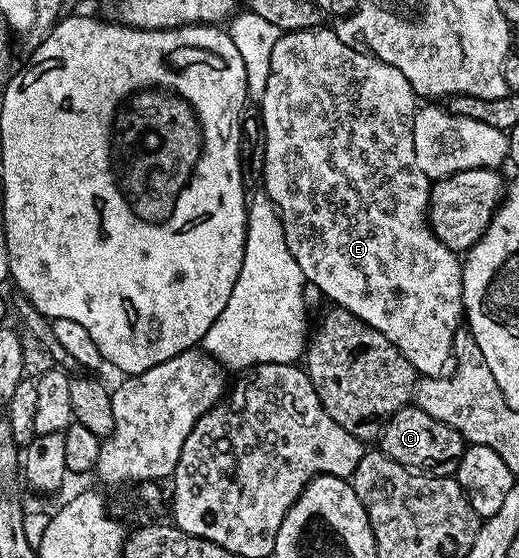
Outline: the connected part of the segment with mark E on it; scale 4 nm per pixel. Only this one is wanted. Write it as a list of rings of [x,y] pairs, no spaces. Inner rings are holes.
[[[316,27],[313,29],[292,29],[284,32],[277,39],[277,47],[273,47],[273,55],[269,59],[269,79],[265,83],[265,95],[261,98],[261,120],[263,123],[263,142],[265,143],[265,159],[261,178],[262,192],[279,212],[285,231],[285,243],[289,243],[289,251],[293,251],[293,259],[297,259],[297,267],[301,267],[304,282],[308,286],[316,285],[331,300],[332,306],[347,309],[357,319],[361,319],[369,327],[381,331],[409,363],[413,363],[416,374],[423,377],[440,376],[448,368],[453,357],[455,332],[464,324],[463,312],[463,266],[457,254],[445,247],[441,239],[437,239],[429,224],[429,206],[431,204],[432,178],[417,167],[417,151],[413,151],[413,123],[417,112],[417,94],[389,63],[379,57],[346,45],[331,29]]]

